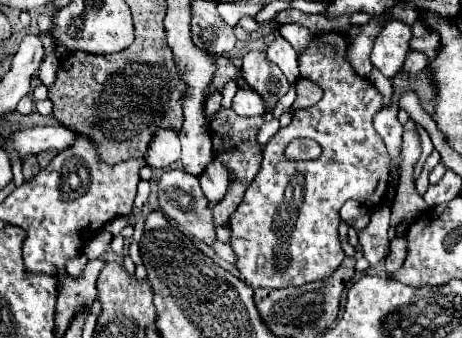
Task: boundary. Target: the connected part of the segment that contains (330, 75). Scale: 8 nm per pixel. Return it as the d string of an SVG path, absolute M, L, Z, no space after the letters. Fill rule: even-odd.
M330 32L312 36L306 50L298 54L298 68L300 78L308 78L316 86L324 90L324 96L318 104L298 110L292 122L286 128L280 128L270 142L264 146L260 172L256 174L254 182L248 186L240 206L230 216L230 246L234 248L238 262L236 270L252 288L286 288L286 286L302 286L320 278L330 276L338 264L344 260L344 252L338 240L338 210L346 200L368 200L370 208L376 208L384 202L388 194L388 154L382 138L372 126L372 116L382 108L382 94L380 90L360 74L354 72L350 62L346 60L348 42L344 34ZM294 138L312 138L322 146L322 154L316 160L296 162L288 160L284 148Z

